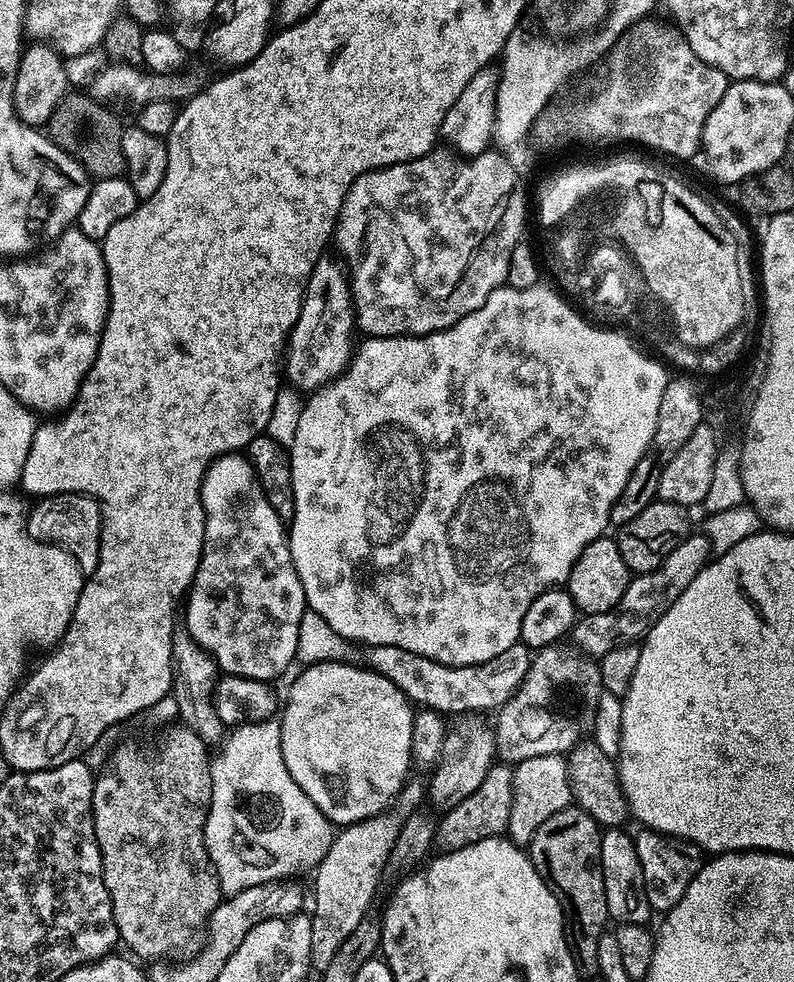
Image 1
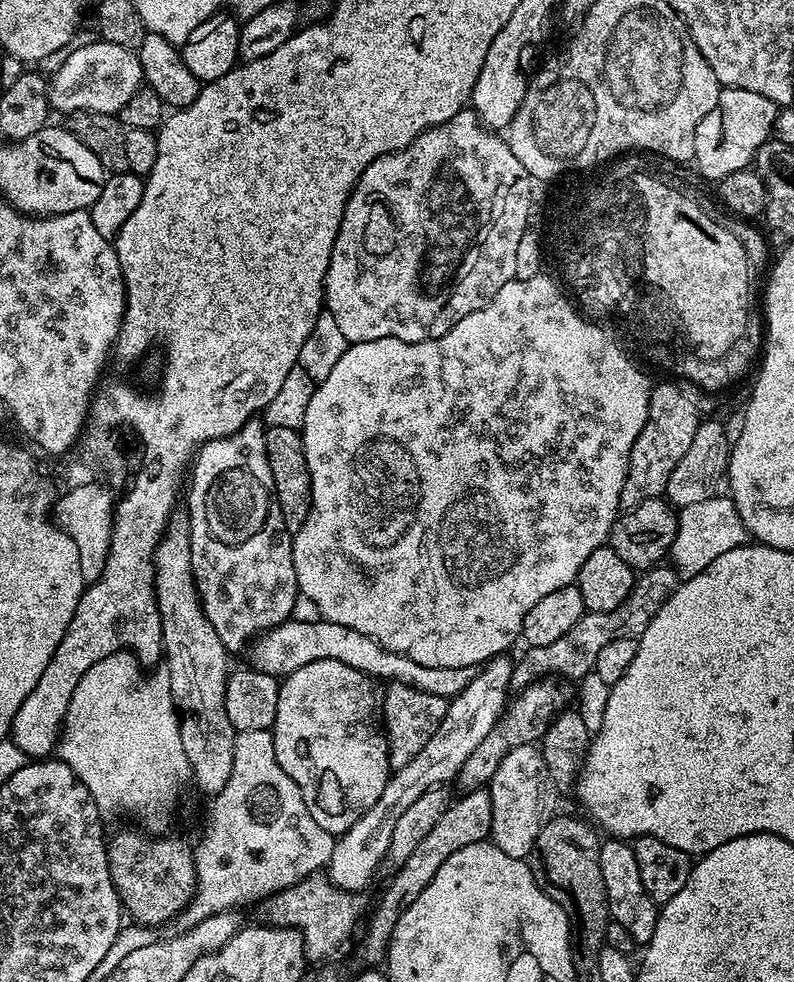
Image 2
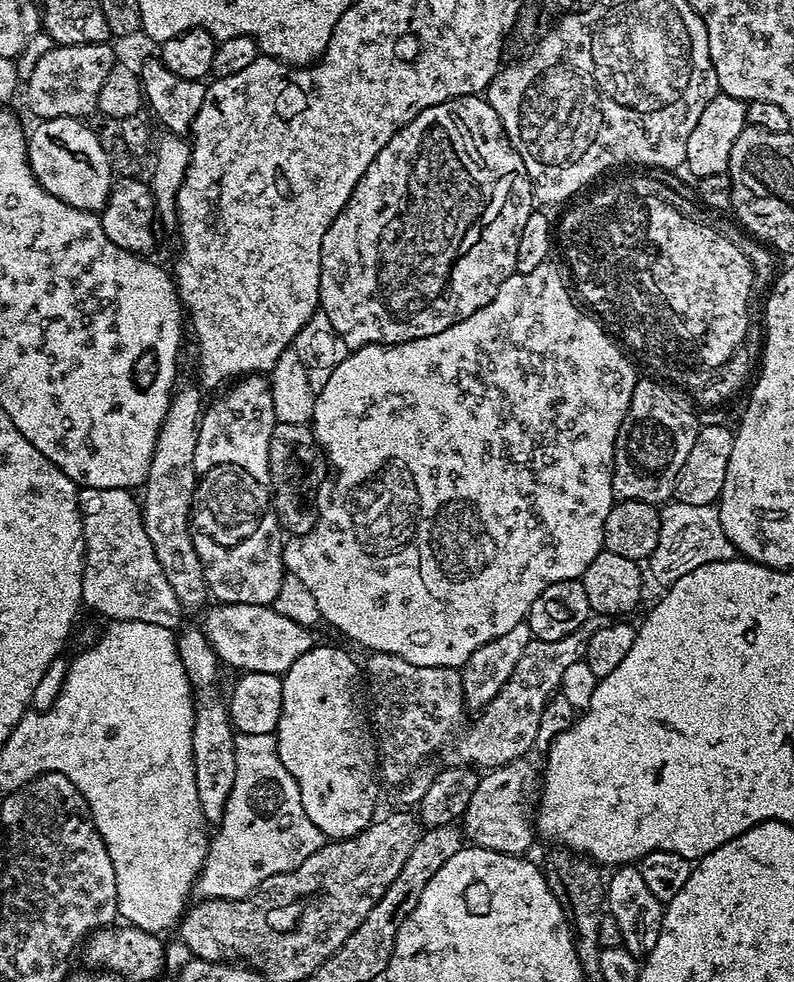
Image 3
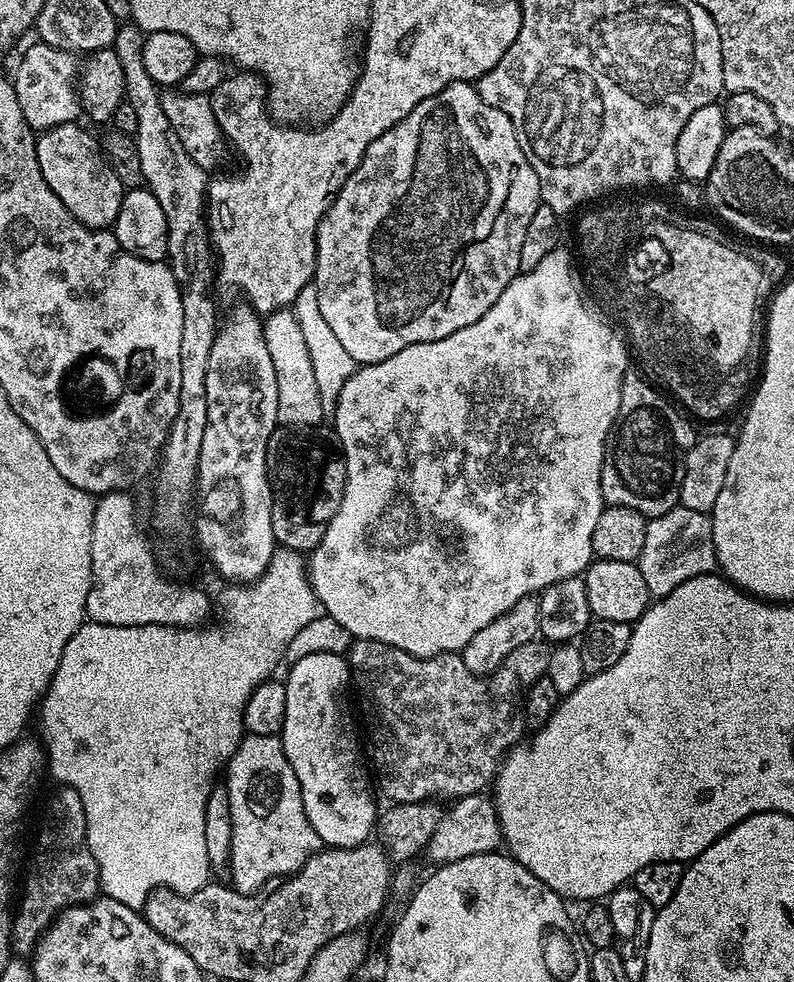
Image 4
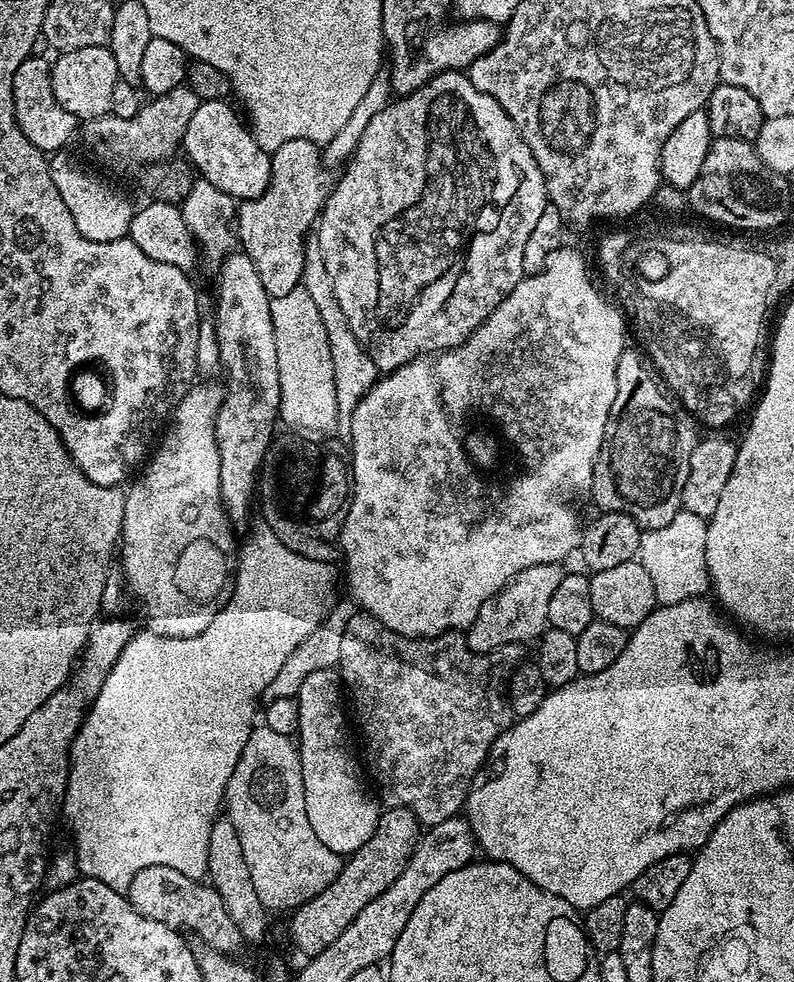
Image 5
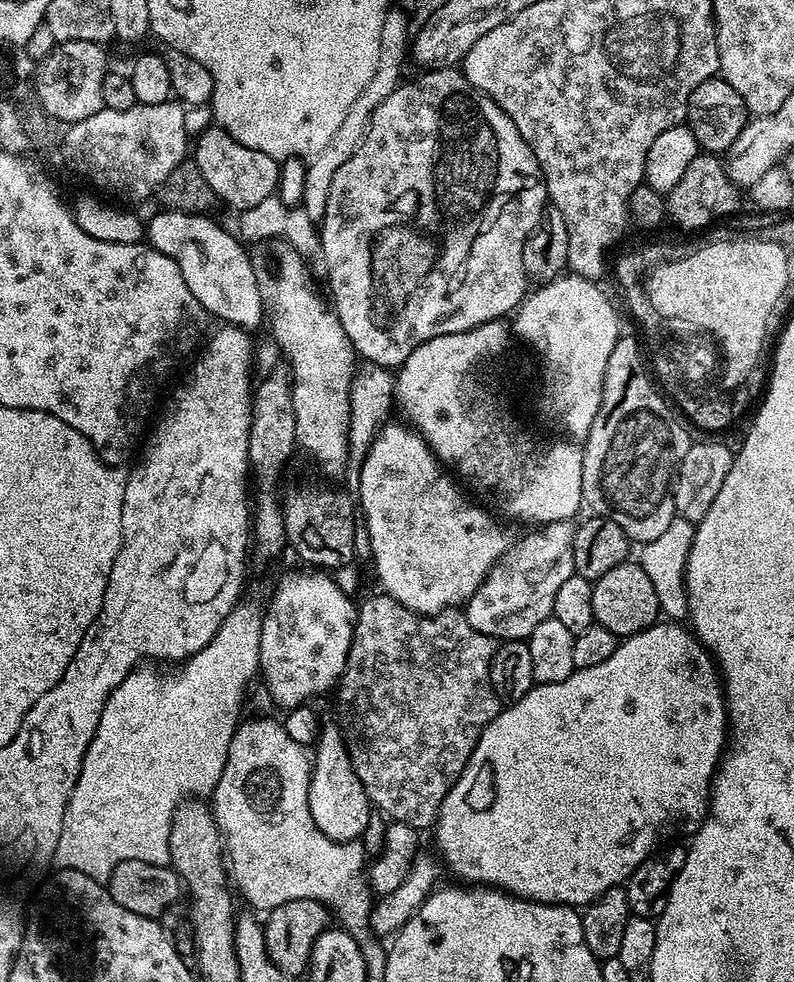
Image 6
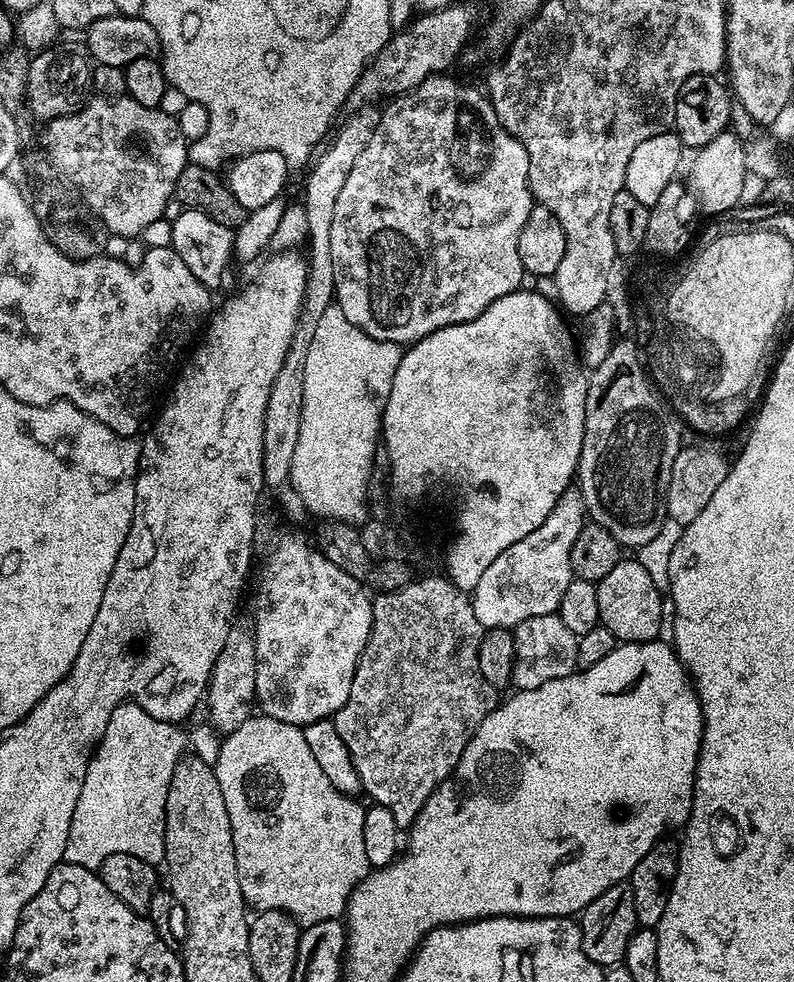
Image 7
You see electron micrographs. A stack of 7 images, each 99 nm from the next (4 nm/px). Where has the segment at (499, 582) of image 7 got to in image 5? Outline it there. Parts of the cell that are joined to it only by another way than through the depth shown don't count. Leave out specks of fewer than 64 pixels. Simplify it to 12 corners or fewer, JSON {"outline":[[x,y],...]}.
{"outline":[[560,564],[519,572],[478,610],[469,650],[524,644],[549,627]]}

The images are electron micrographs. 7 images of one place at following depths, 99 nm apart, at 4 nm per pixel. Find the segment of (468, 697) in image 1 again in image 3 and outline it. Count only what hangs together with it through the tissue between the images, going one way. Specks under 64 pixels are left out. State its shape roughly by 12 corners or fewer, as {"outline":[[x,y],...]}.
{"outline":[[266,604],[211,606],[202,631],[221,665],[280,676],[313,629]]}

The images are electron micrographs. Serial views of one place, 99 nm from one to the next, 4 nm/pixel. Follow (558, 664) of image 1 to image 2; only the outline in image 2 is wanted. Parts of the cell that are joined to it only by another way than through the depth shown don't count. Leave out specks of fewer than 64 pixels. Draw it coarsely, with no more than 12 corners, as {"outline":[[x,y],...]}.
{"outline":[[556,678],[519,689],[456,775],[487,786],[502,758],[536,744],[568,692]]}

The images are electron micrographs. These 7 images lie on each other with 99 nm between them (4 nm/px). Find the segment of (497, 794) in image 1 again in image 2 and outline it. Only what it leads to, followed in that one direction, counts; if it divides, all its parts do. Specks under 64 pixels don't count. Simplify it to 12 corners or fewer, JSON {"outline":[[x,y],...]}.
{"outline":[[487,787],[453,799],[367,917],[365,965],[438,866],[492,835]]}

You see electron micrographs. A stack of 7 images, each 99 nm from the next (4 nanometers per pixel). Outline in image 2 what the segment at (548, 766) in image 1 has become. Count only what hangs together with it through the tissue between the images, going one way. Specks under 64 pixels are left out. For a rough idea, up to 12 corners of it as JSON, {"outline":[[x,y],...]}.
{"outline":[[539,747],[502,758],[486,787],[491,843],[527,860],[558,793]]}

